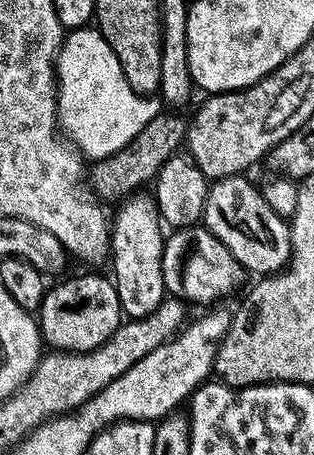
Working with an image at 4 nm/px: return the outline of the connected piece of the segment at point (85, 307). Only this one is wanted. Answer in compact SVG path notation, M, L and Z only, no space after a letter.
M74 275L47 290L36 312L43 340L59 351L95 351L122 326L122 306L113 282L102 275Z

